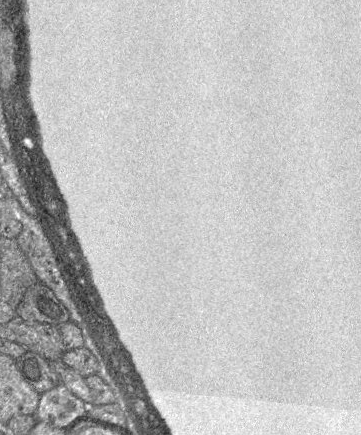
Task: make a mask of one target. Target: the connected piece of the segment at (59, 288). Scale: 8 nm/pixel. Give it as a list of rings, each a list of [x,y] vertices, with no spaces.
[[[22,214],[22,230],[16,238],[19,248],[28,259],[39,282],[52,290],[70,314],[70,322],[80,330],[87,327],[71,300],[53,250],[38,221]]]

